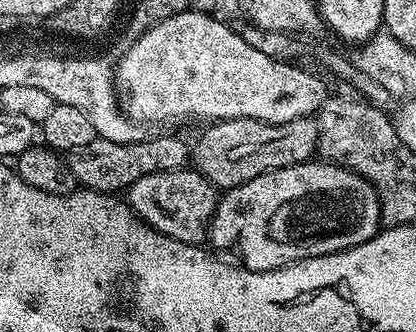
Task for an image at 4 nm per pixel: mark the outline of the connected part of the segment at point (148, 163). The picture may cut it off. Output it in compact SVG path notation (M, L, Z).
M159 134L156 138L148 137L142 142L125 142L117 144L117 140L105 140L96 137L81 148L66 151L65 157L73 172L76 183L89 190L100 190L103 194L114 195L126 191L141 176L149 176L153 172L169 172L181 170L189 162L189 146L171 134Z

